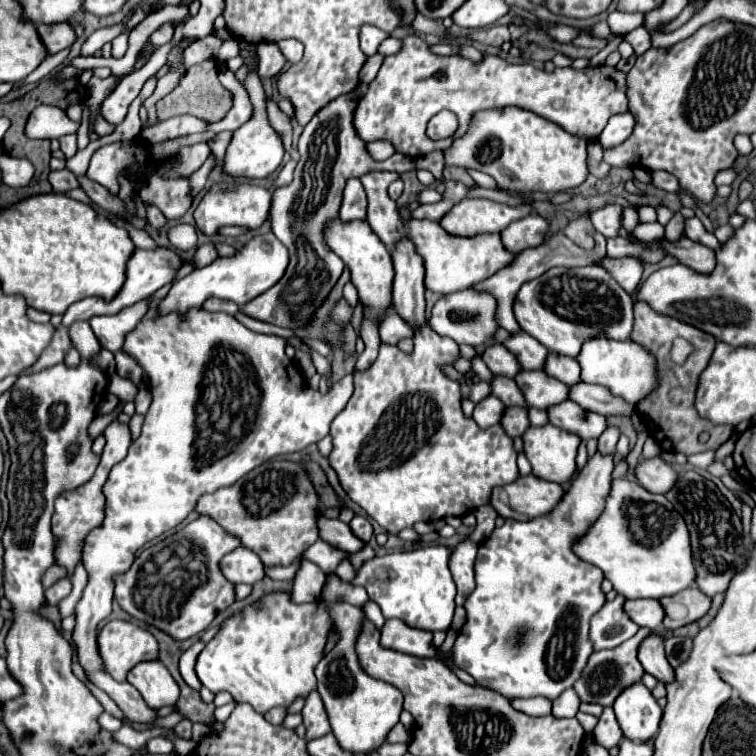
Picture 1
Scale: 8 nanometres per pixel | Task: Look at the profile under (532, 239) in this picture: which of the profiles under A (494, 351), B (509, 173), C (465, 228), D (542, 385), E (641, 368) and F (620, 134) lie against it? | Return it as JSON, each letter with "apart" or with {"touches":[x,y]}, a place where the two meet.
{"A":"apart","B":"apart","C":{"touches":[514,221]},"D":"apart","E":"apart","F":"apart"}

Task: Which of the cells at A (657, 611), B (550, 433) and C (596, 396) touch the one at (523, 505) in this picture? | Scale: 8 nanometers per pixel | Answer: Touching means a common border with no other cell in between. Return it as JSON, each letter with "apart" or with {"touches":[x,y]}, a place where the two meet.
{"A":"apart","B":{"touches":[545,479]},"C":"apart"}

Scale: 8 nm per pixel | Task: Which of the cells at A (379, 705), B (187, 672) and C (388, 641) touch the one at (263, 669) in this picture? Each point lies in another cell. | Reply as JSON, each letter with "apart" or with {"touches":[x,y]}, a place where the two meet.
{"A":{"touches":[314,669]},"B":{"touches":[195,666]},"C":"apart"}

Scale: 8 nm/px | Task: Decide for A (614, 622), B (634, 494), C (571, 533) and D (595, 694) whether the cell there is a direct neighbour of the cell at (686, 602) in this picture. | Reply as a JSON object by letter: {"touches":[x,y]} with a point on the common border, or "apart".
{"A":"apart","B":{"touches":[677,593]},"C":"apart","D":{"touches":[667,628]}}

